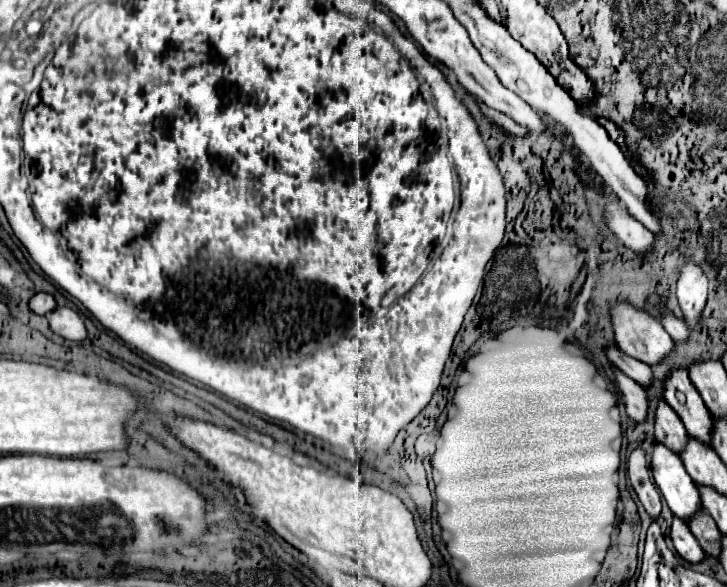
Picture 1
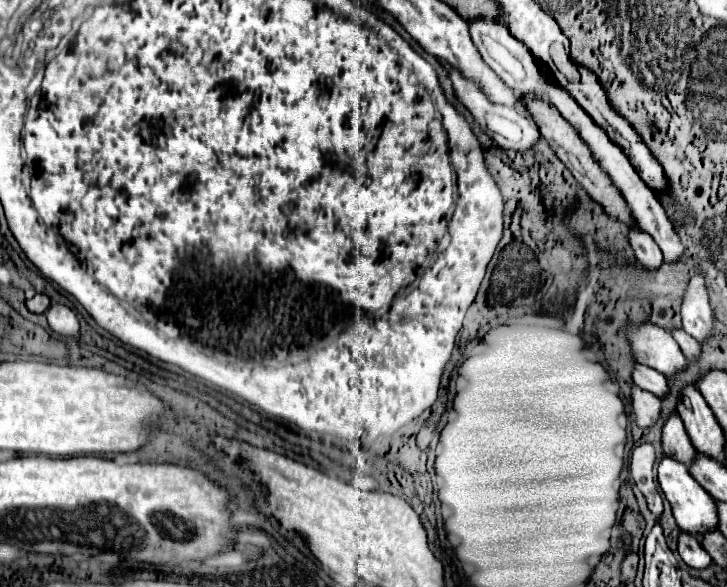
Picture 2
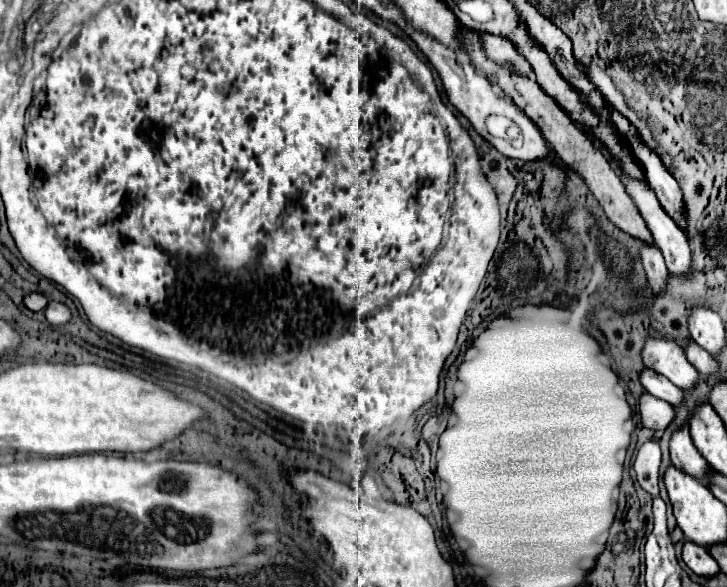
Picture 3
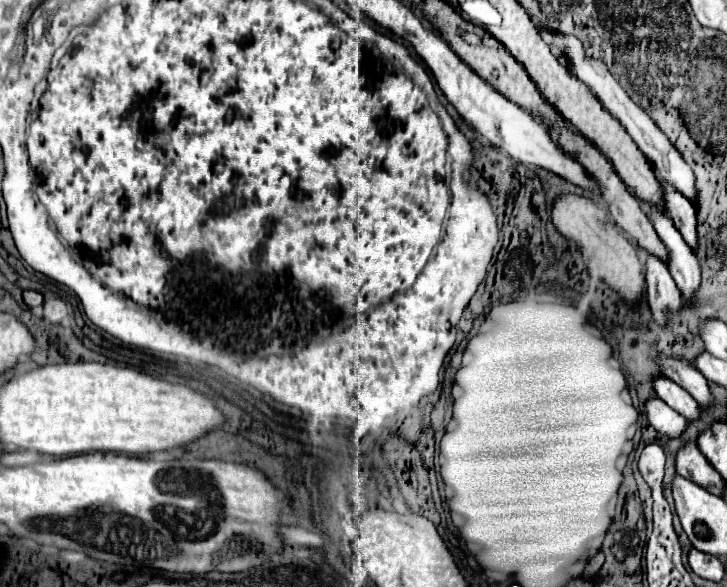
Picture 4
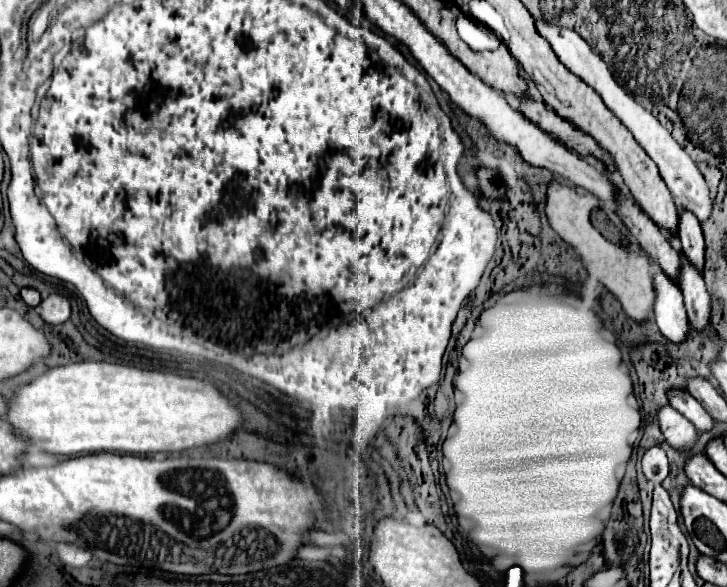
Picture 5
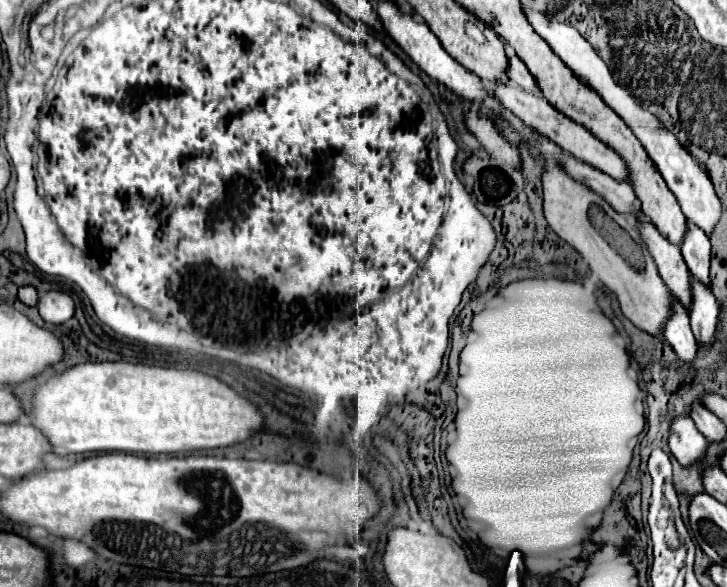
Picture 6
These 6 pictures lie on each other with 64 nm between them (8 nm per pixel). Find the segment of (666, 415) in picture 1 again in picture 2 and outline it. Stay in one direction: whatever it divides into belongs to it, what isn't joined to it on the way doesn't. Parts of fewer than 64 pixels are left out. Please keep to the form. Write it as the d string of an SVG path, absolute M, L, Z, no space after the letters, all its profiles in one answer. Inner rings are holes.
M670 416L664 424L664 432L662 432L662 446L666 456L690 466L698 454L696 448L692 446L686 430L684 430L684 422L680 420L680 416Z

